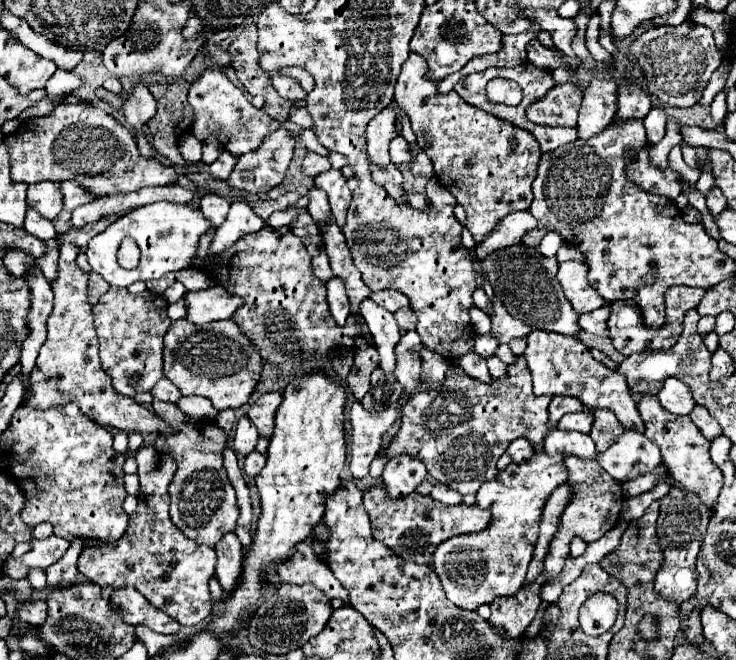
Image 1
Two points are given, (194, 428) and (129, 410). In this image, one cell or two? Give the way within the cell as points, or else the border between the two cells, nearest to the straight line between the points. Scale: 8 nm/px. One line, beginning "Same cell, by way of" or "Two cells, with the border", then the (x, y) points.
Two cells, with the border (151, 408), (162, 419), (162, 422), (165, 422), (172, 429), (172, 432), (170, 434), (158, 435)

